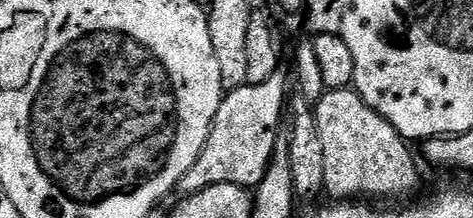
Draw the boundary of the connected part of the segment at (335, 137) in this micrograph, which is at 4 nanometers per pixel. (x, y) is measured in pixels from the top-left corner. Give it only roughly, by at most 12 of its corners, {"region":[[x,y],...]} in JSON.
{"region":[[353,89],[314,107],[324,191],[402,199],[411,144]]}

